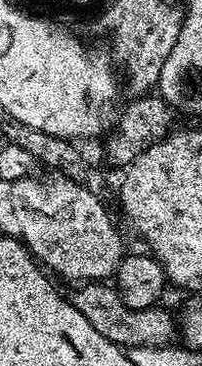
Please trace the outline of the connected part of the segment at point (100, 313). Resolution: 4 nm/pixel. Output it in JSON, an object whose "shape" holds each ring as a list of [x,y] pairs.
{"shape":[[[85,282],[71,293],[71,299],[75,310],[103,334],[111,342],[120,344],[126,349],[151,346],[152,348],[163,348],[172,345],[175,340],[175,316],[162,306],[135,310],[128,308],[123,302],[121,293],[109,282]]]}

